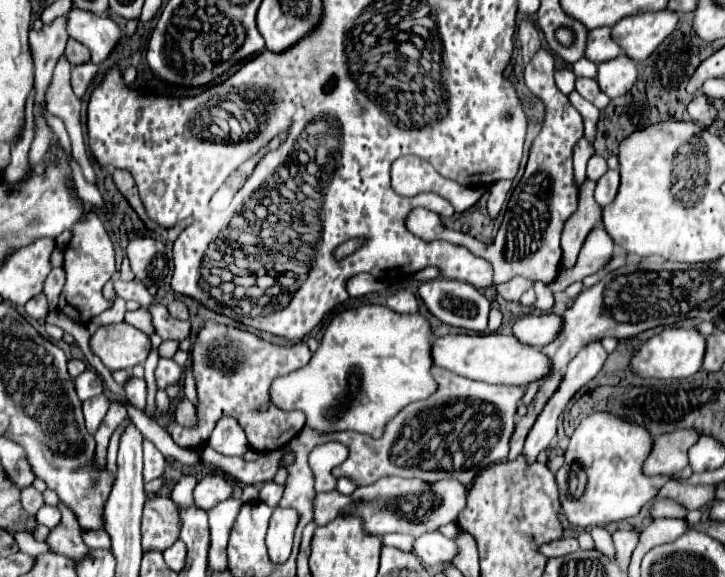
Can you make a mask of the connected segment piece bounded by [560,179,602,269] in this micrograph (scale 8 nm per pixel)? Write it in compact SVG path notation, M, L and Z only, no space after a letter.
M584 181L584 185L580 187L580 199L578 199L578 209L574 211L574 215L566 221L566 227L562 231L562 239L560 239L560 247L562 247L562 267L560 269L570 269L574 267L580 247L586 239L586 235L590 233L590 229L598 223L600 219L600 205L594 201L594 181Z

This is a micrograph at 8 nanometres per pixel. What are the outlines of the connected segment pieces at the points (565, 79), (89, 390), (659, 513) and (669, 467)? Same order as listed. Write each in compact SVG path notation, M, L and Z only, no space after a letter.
M560 69L556 71L556 85L562 93L570 93L574 91L574 81L576 81L576 75L570 71L570 69Z
M90 367L74 379L74 387L76 387L76 393L78 393L78 399L80 401L86 401L88 397L94 397L94 395L98 395L98 393L104 391L102 379Z
M656 497L650 507L650 517L686 517L686 509L670 499Z
M676 429L654 439L650 457L644 463L646 475L674 475L688 465L688 449L698 441L694 429Z

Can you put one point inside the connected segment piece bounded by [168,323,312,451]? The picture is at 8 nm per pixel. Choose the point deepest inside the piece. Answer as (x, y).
(233, 369)

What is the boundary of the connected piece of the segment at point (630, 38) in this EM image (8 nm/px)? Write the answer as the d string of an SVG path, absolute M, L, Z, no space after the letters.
M656 11L656 13L638 13L618 21L612 27L614 41L622 47L622 51L634 59L644 61L648 59L656 47L672 35L674 27L678 25L676 11Z

